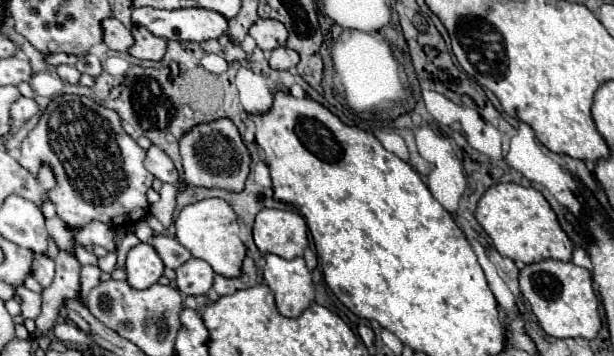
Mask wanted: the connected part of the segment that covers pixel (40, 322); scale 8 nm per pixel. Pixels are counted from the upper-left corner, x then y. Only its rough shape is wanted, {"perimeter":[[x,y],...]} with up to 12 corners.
{"perimeter":[[69,251],[55,257],[55,279],[41,291],[41,315],[29,339],[53,329],[63,303],[77,297],[81,263]]}

